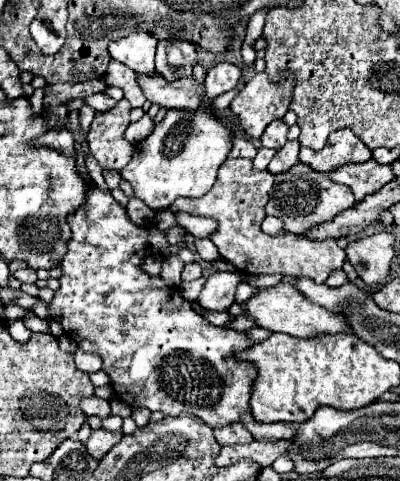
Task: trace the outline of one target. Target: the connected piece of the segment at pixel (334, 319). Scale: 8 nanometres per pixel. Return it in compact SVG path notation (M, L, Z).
M278 284L268 290L260 290L250 300L242 302L244 312L248 318L256 322L256 326L266 328L270 332L284 332L296 338L310 338L316 334L338 334L338 332L350 332L348 324L340 314L334 314L318 304L308 302L298 290L294 290L290 284Z

